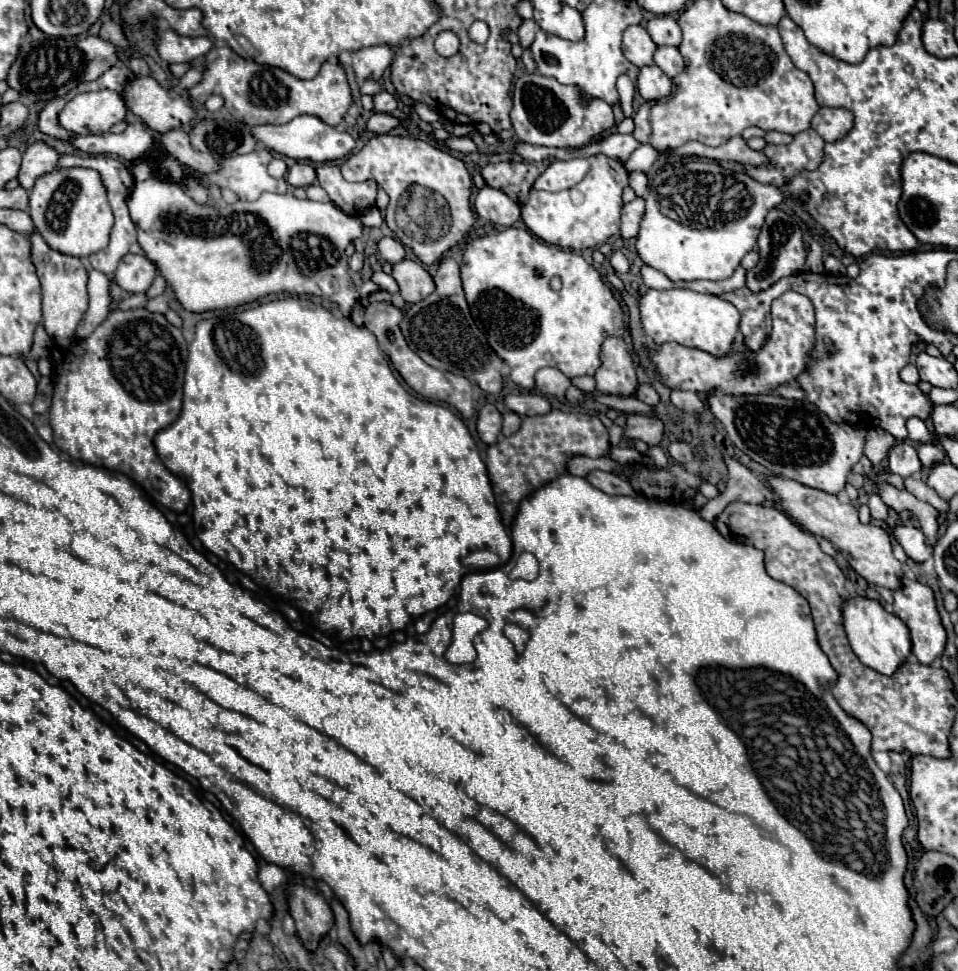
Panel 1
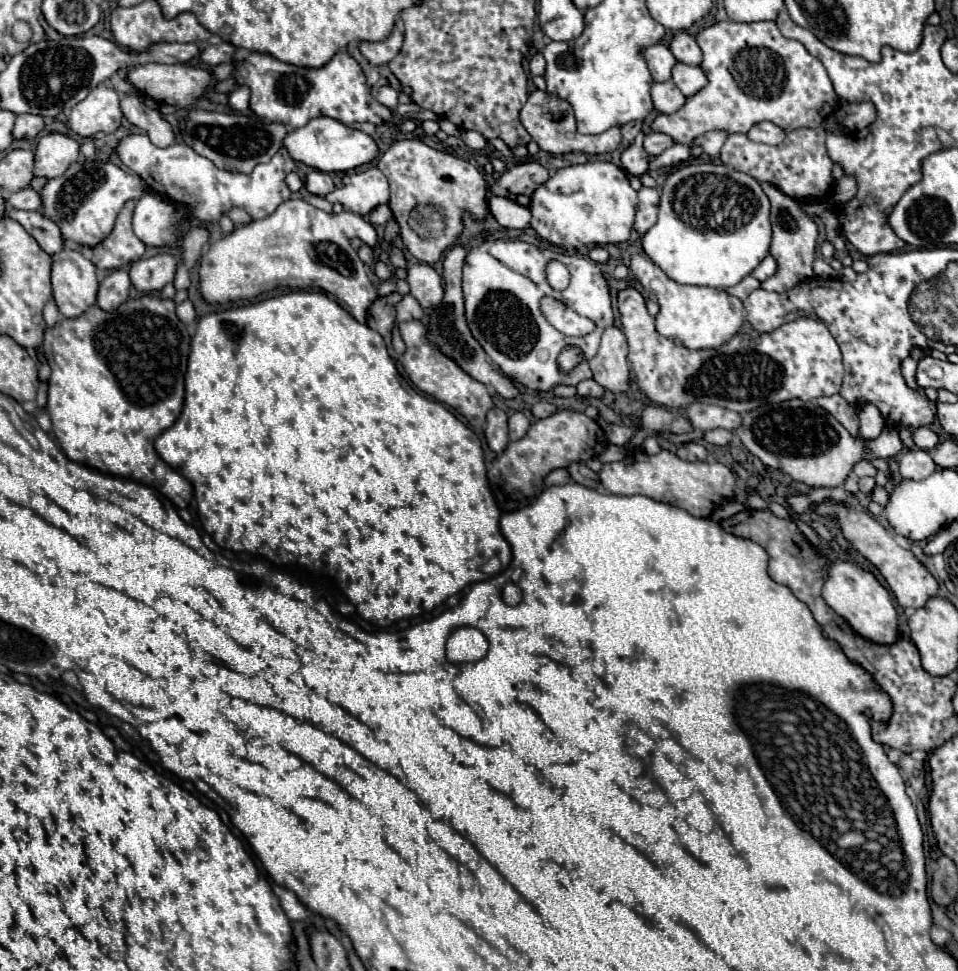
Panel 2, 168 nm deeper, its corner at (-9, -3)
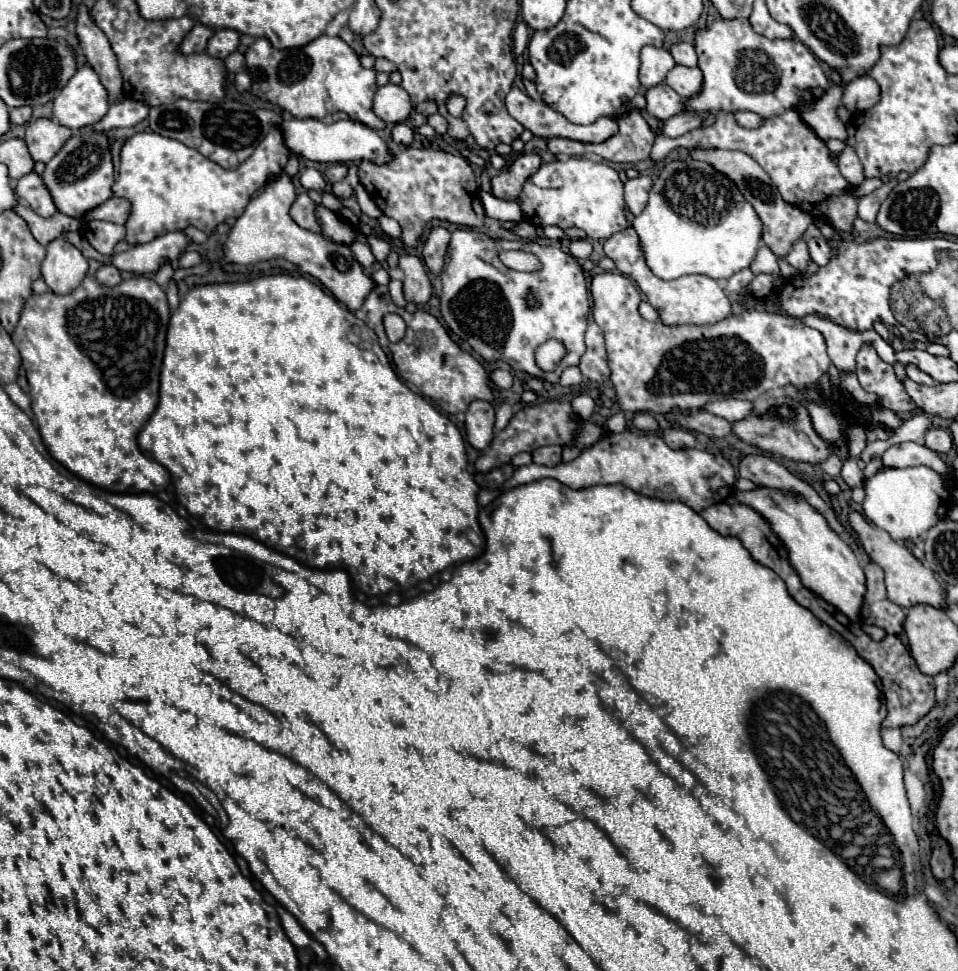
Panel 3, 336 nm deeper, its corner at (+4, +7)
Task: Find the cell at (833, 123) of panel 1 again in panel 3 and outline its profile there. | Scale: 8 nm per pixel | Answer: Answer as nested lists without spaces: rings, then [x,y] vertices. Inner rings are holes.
[[[858,77],[854,81],[850,81],[844,87],[844,95],[842,95],[842,105],[852,111],[852,113],[860,113],[870,109],[880,95],[880,87],[872,77]]]

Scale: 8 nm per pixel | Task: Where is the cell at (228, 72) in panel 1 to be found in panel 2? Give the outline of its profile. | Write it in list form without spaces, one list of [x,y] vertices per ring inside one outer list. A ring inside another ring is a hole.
[[[343,51],[335,53],[329,63],[317,69],[295,67],[267,53],[253,53],[235,67],[235,77],[237,85],[249,85],[251,89],[251,111],[269,123],[277,121],[303,127],[315,117],[331,117],[345,125],[351,125],[353,121],[383,125],[393,117],[391,109],[373,97],[359,63]]]

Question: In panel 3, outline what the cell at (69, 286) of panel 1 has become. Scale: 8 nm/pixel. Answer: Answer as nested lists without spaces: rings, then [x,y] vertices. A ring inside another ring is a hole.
[[[58,237],[46,247],[46,259],[42,261],[42,279],[56,295],[72,293],[89,270],[86,257],[66,239]]]

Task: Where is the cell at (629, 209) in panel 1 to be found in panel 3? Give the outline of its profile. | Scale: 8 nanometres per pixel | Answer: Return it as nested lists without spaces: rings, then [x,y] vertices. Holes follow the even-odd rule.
[[[642,175],[636,179],[628,179],[624,183],[624,199],[626,199],[626,205],[632,215],[640,215],[642,209],[646,207],[650,187],[652,187],[652,179],[642,177]]]

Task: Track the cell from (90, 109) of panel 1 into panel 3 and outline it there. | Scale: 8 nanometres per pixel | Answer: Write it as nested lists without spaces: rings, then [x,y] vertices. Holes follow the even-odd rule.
[[[80,67],[54,99],[54,117],[68,129],[94,125],[108,111],[108,93],[92,67]]]

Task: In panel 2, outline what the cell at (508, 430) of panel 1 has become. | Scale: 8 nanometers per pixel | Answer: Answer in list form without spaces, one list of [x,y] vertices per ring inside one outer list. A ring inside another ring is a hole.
[[[513,413],[509,417],[509,439],[517,441],[521,439],[529,429],[529,419],[523,413]]]

